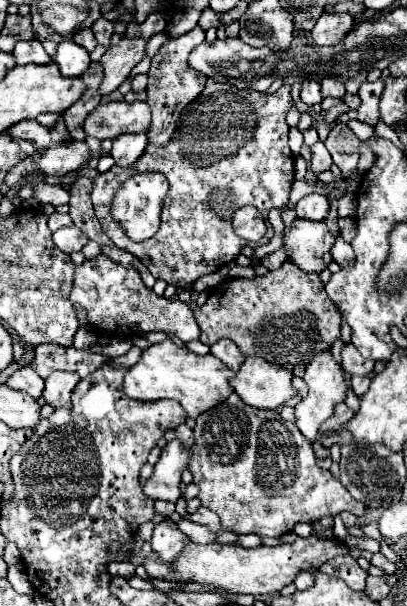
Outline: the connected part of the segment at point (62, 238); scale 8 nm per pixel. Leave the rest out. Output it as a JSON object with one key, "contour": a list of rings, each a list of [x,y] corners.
{"contour":[[[70,226],[70,228],[60,228],[54,232],[54,244],[66,252],[66,254],[72,254],[72,252],[80,252],[82,246],[88,242],[88,236],[76,228],[76,226]]]}

